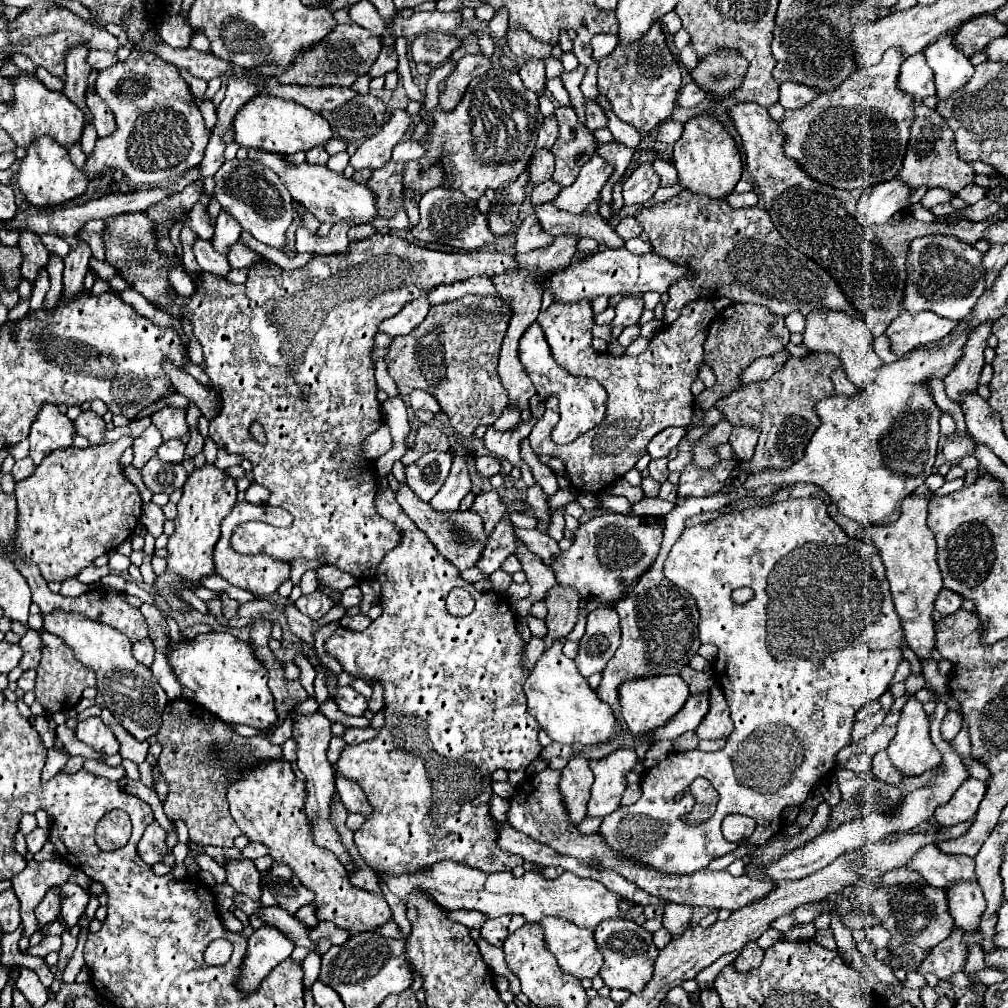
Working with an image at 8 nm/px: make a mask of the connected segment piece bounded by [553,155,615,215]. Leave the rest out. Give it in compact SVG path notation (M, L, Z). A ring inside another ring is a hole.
M593 155L593 159L589 159L589 163L581 167L577 181L571 187L561 189L553 205L569 213L583 215L585 207L597 201L599 193L603 191L603 185L611 179L613 171L615 171L613 163L607 163L603 157Z

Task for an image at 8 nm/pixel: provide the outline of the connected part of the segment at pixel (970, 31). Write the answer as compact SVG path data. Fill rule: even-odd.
M979 15L971 21L963 23L957 31L957 41L961 51L971 57L975 53L981 53L991 39L1005 37L1007 27L995 19L995 15Z

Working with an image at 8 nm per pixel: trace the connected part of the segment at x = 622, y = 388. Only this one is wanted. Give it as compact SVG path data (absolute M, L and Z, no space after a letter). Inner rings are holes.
M695 299L683 307L675 323L655 333L645 353L637 357L613 357L609 353L595 353L591 345L591 303L551 303L537 317L537 323L547 335L551 353L555 361L571 375L593 377L607 389L607 417L577 441L569 445L557 445L551 441L551 429L560 418L559 401L557 397L551 396L545 403L545 415L529 433L531 449L537 455L545 453L563 459L573 487L589 493L603 493L615 479L623 477L629 469L635 467L639 457L647 453L647 445L653 435L665 427L689 425L693 403L689 389L697 379L699 367L703 365L703 341L715 313L717 311L711 299Z

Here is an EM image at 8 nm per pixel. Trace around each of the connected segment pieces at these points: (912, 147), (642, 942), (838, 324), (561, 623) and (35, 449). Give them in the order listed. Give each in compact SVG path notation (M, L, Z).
M921 101L915 103L915 121L911 125L911 139L909 139L909 151L903 161L903 169L899 177L911 187L917 189L921 185L927 187L943 187L951 193L959 193L961 187L973 183L975 173L969 167L969 163L961 161L955 151L955 133L945 123L945 119L935 111L925 107Z
M605 919L595 929L595 941L601 949L605 963L599 971L605 985L611 989L625 989L629 993L639 993L653 975L653 963L659 949L651 941L651 933L633 923L631 919Z
M821 309L815 313L809 313L807 317L807 325L805 325L805 333L803 333L803 343L811 349L811 351L827 351L833 353L841 359L847 377L859 387L865 389L867 383L871 381L871 373L875 369L881 367L881 357L877 357L877 353L873 351L873 335L869 333L867 325L851 315L847 315L845 311L837 311L837 309Z
M555 589L547 593L547 599L545 599L549 609L549 615L545 619L549 627L549 633L545 637L547 647L553 641L567 637L573 631L579 615L579 601L581 601L581 595L577 595L577 591L573 589L565 589L565 595L559 595Z
M45 405L39 411L37 421L31 425L29 433L31 459L35 461L35 465L39 465L45 459L45 455L57 449L71 447L73 435L75 435L73 421L67 415L59 413L55 405Z

